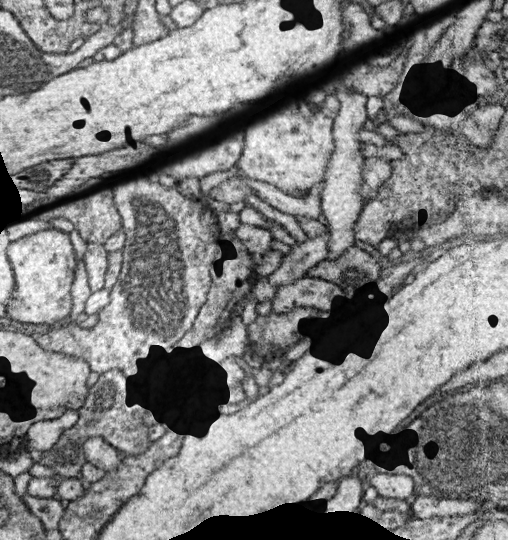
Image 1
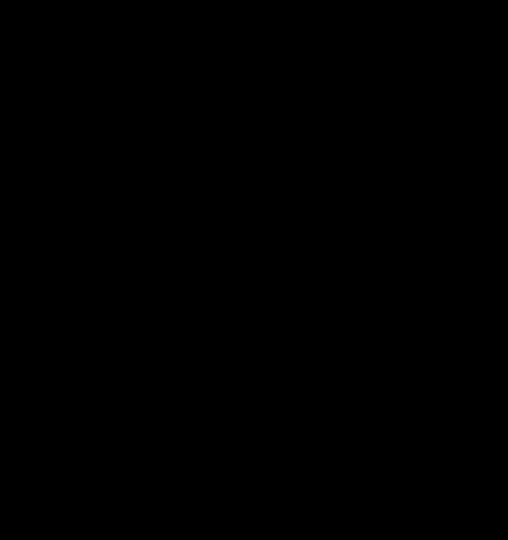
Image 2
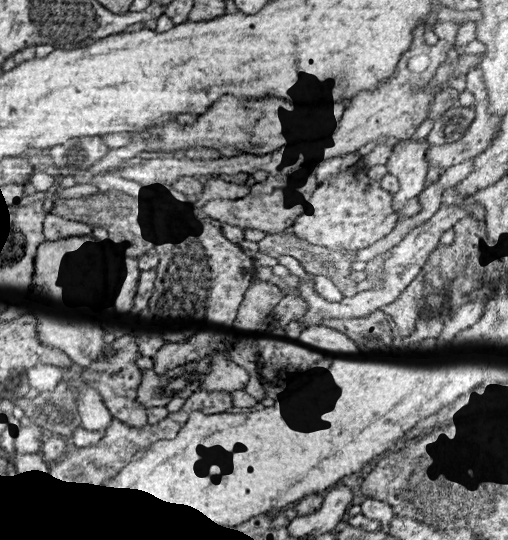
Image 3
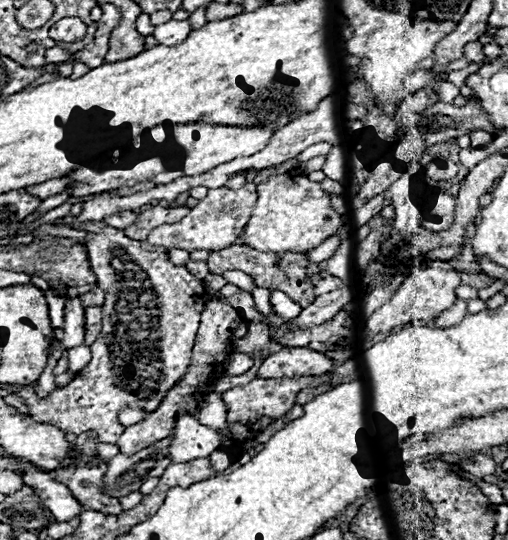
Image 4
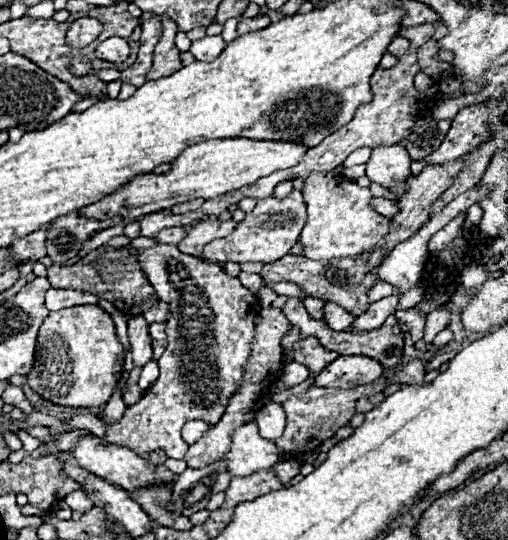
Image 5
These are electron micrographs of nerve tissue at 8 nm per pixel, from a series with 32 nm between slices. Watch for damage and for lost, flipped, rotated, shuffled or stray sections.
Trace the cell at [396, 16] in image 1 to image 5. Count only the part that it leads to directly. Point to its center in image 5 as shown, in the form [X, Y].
[399, 46]

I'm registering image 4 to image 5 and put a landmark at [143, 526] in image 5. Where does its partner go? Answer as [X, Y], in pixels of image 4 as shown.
[69, 508]

